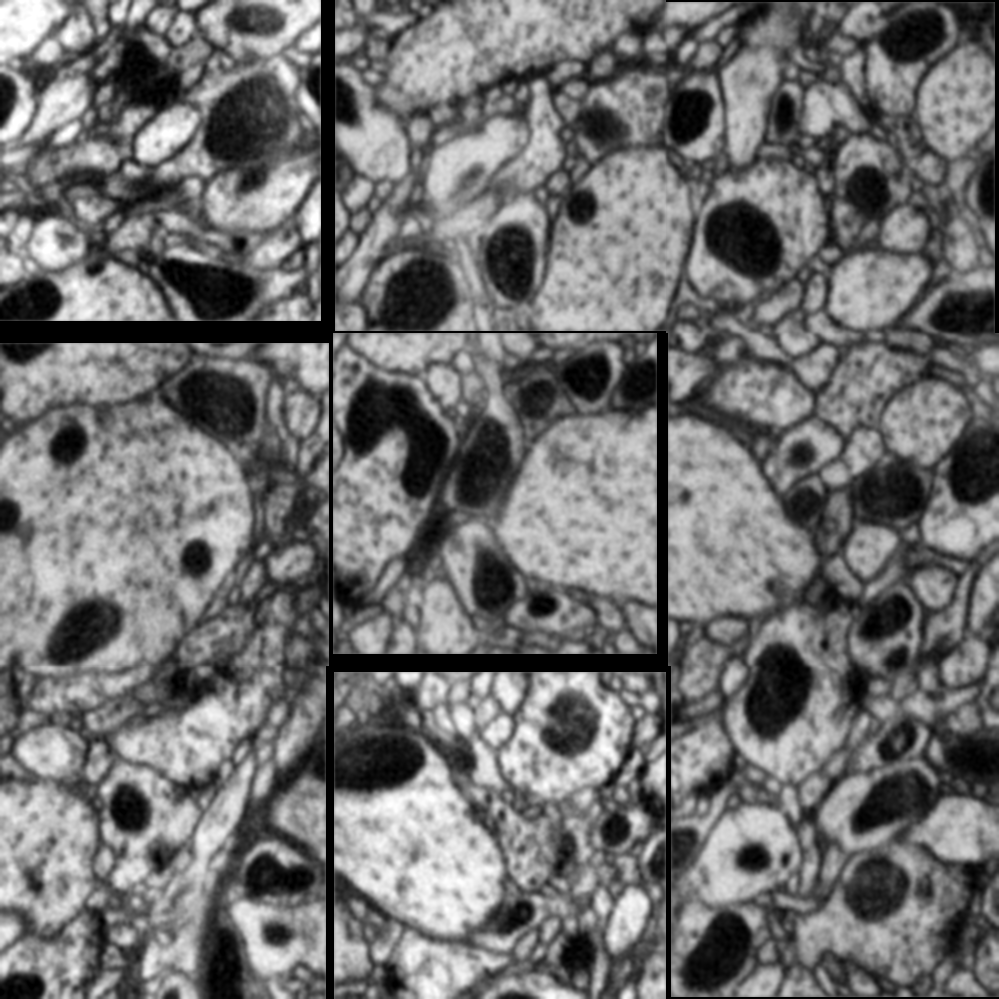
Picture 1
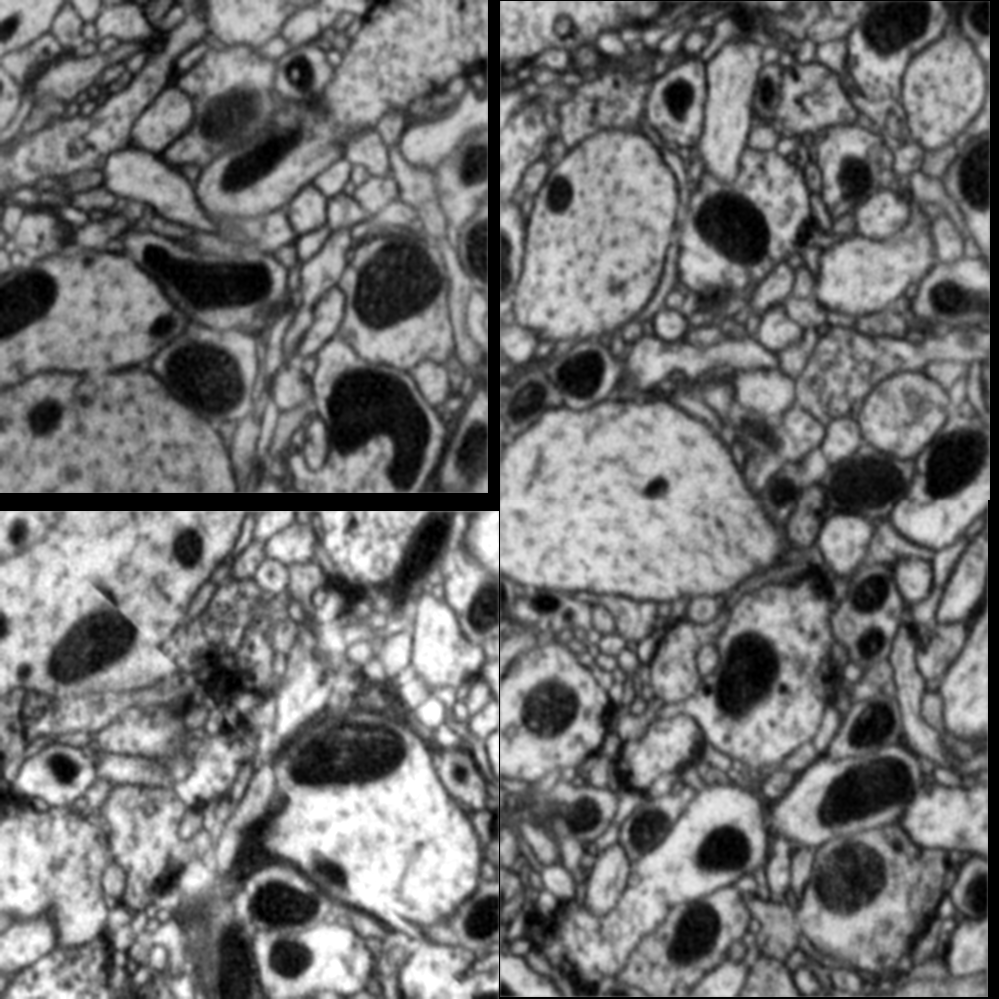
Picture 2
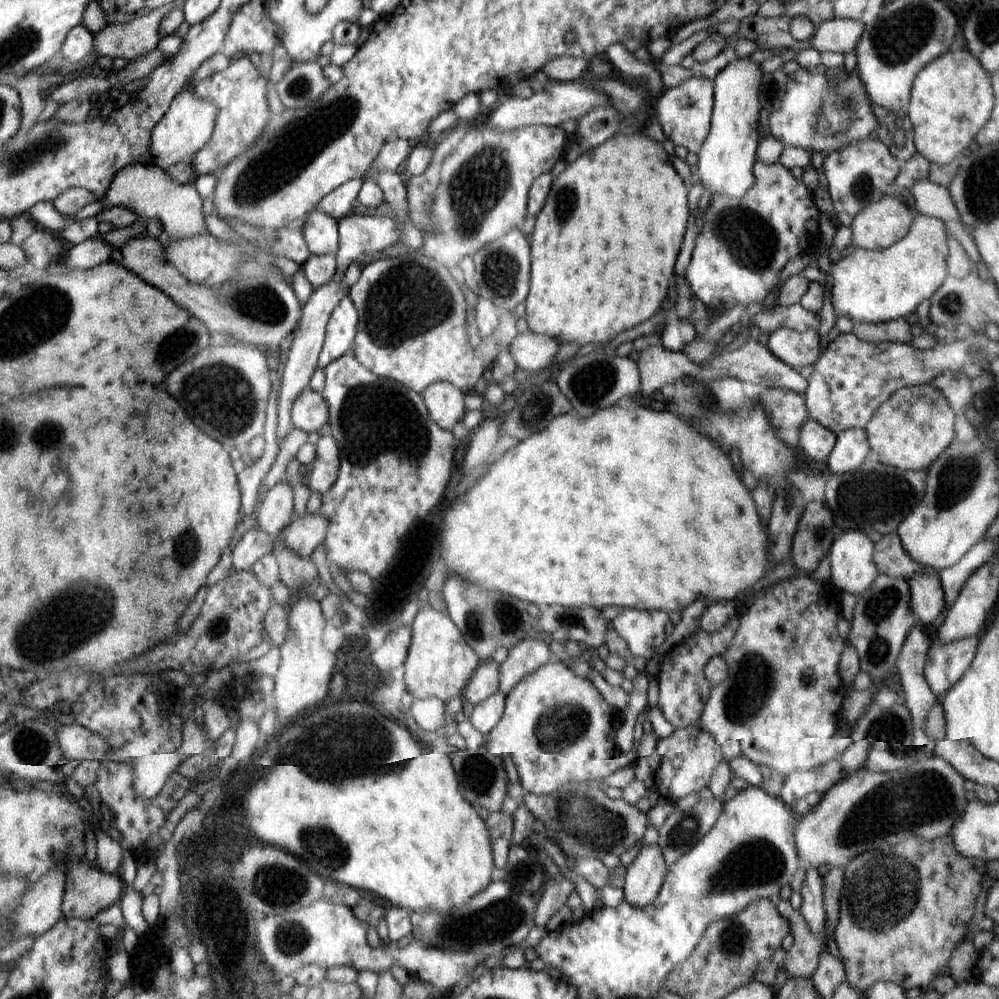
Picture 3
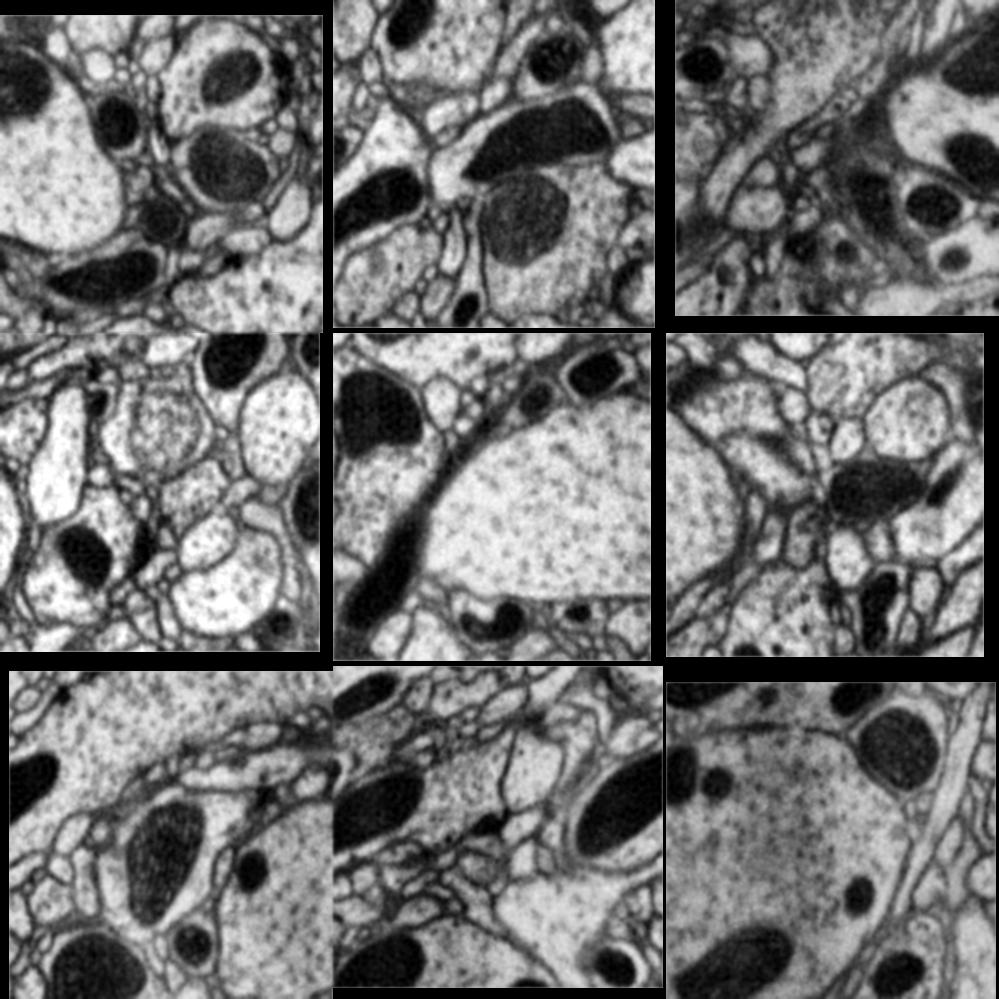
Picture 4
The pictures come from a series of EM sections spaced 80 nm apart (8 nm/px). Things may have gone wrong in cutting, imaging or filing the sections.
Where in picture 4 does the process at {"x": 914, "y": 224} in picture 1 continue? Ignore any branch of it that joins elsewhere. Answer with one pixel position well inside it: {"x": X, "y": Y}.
{"x": 214, "y": 537}

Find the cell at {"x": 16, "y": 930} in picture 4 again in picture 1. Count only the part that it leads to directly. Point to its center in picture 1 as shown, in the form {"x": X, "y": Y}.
{"x": 315, "y": 218}

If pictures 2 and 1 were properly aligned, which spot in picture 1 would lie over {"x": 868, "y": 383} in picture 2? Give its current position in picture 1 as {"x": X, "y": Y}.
{"x": 889, "y": 393}

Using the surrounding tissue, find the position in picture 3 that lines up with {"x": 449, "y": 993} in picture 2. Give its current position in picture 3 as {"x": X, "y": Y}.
{"x": 452, "y": 970}

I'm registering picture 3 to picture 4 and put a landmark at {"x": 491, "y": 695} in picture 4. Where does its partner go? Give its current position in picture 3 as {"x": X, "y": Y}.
{"x": 149, "y": 40}

